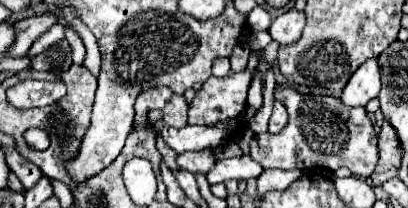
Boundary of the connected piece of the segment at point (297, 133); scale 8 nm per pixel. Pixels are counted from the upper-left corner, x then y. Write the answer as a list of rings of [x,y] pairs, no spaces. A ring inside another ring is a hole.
[[[278,86],[274,98],[292,108],[288,124],[278,134],[256,134],[250,142],[250,156],[262,168],[338,170],[346,166],[352,176],[368,178],[378,162],[378,138],[364,108],[350,108],[332,96],[308,96],[290,86]]]

